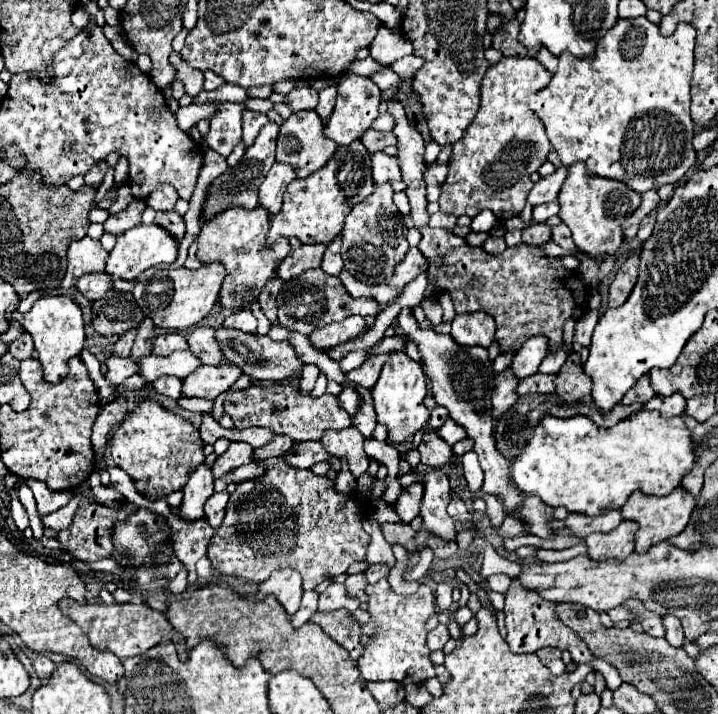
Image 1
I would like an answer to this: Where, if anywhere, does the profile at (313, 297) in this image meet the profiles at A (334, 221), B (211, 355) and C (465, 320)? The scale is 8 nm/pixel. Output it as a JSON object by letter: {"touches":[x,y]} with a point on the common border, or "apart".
{"A":"apart","B":"apart","C":"apart"}

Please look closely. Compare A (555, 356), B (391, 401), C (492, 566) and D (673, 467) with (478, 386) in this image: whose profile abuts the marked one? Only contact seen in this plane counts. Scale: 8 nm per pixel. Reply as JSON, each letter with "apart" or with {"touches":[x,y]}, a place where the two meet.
{"A":"apart","B":{"touches":[425,377]},"C":"apart","D":{"touches":[511,481]}}

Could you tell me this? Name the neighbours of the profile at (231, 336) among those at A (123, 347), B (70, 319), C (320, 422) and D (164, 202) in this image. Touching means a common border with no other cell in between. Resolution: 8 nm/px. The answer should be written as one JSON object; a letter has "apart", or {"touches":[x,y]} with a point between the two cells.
{"A":"apart","B":"apart","C":{"touches":[285,380]},"D":"apart"}

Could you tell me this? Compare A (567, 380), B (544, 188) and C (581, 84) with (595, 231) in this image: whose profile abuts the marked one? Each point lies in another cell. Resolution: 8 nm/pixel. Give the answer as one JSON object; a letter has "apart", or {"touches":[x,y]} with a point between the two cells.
{"A":"apart","B":{"touches":[562,183]},"C":{"touches":[605,177]}}

